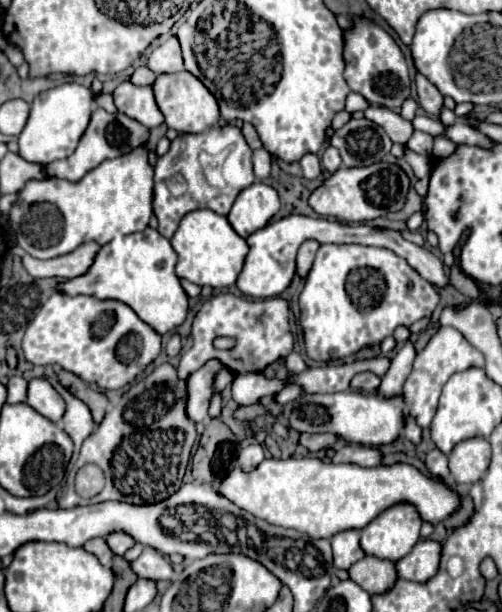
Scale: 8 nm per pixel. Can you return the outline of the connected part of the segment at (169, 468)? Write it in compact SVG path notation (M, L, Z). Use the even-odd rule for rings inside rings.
M161 364L141 382L131 384L95 428L95 432L83 442L79 460L75 462L65 486L57 494L57 506L63 510L77 506L91 506L107 500L121 500L131 504L153 504L169 498L179 490L187 462L191 458L197 432L195 424L185 414L187 390L185 382L177 378L177 370L171 364ZM85 464L97 464L105 476L107 486L101 494L85 500L73 488L75 472Z

